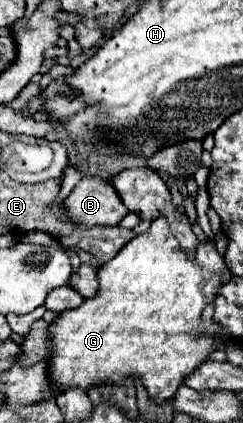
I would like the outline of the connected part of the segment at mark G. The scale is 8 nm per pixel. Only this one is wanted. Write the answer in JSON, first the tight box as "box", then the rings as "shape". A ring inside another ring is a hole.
{"box":[46,218,224,402],"shape":[[[164,218],[151,222],[148,232],[130,240],[118,256],[98,268],[98,292],[96,296],[84,300],[78,308],[58,314],[50,324],[50,348],[52,354],[46,360],[50,364],[50,384],[56,392],[66,392],[70,388],[82,388],[88,392],[92,386],[102,384],[122,384],[128,378],[138,378],[148,390],[148,398],[154,402],[170,400],[182,380],[200,366],[206,356],[216,350],[224,340],[198,336],[202,332],[200,314],[206,304],[218,294],[222,286],[220,276],[202,268],[196,260],[188,260]]]}

